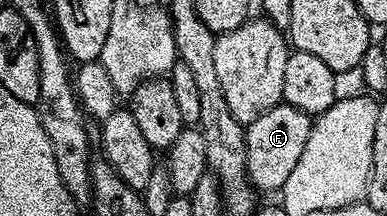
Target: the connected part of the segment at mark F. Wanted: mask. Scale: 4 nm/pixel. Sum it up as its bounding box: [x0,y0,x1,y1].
[246,102,312,193]

